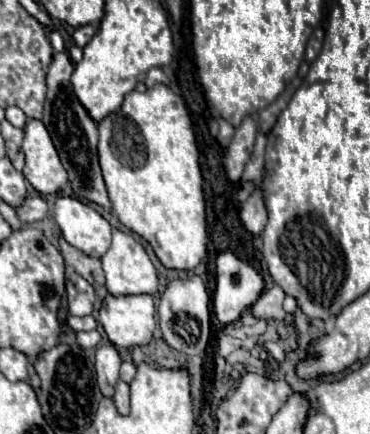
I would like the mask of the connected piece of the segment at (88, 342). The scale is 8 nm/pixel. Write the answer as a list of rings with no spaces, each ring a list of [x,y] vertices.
[[[89,331],[89,333],[77,333],[77,343],[83,347],[83,349],[95,349],[101,341],[101,335],[99,331]]]

